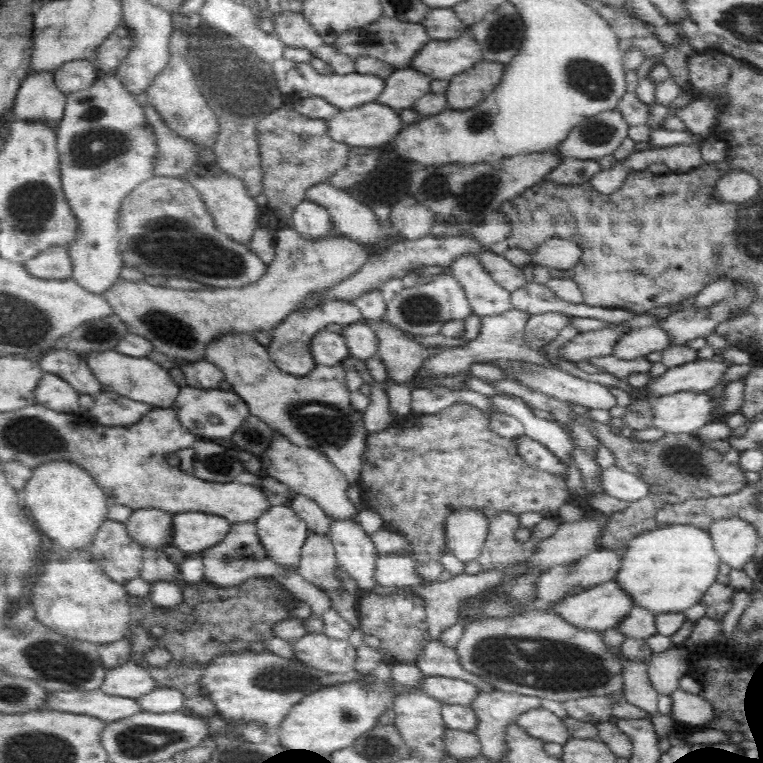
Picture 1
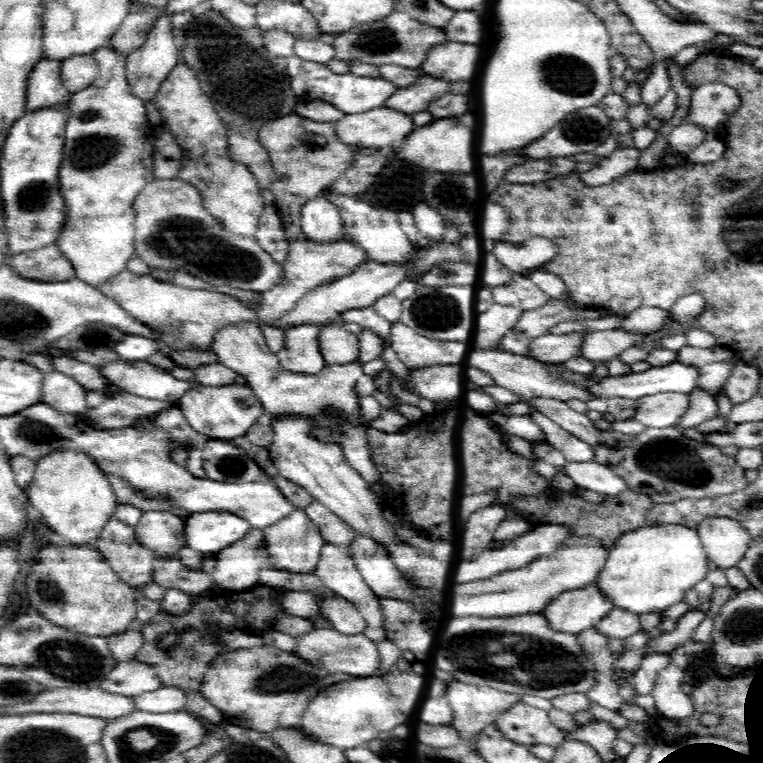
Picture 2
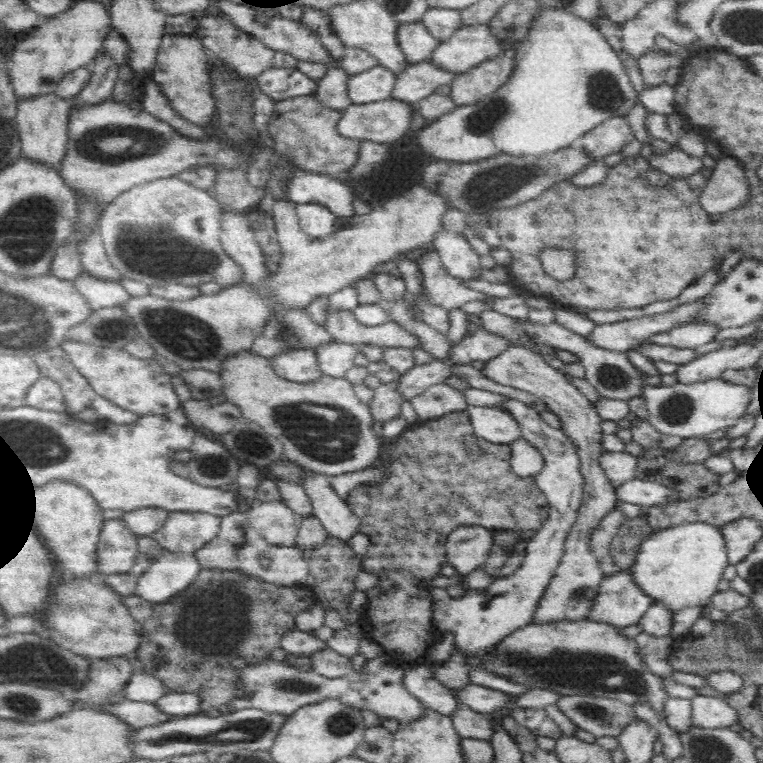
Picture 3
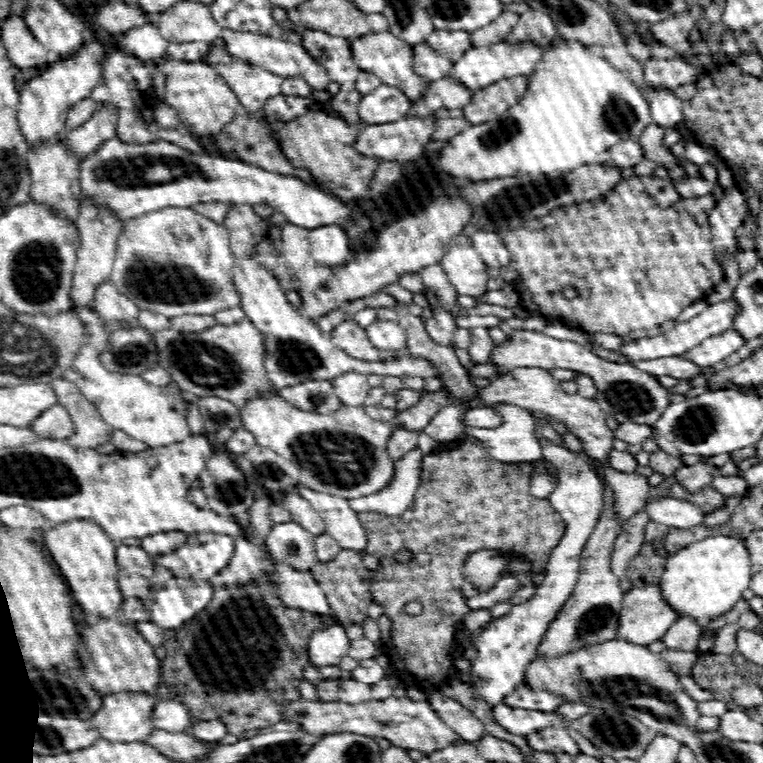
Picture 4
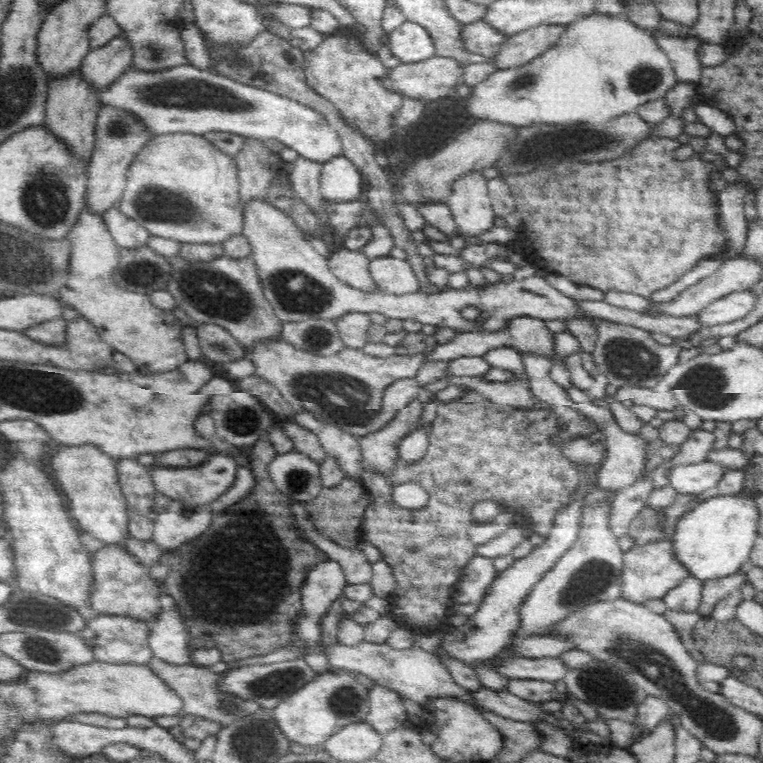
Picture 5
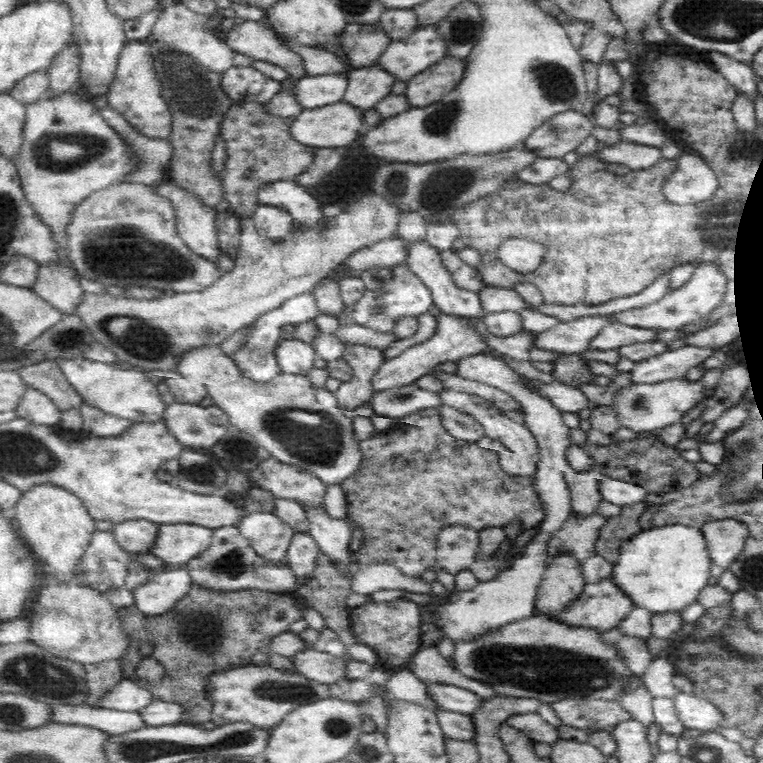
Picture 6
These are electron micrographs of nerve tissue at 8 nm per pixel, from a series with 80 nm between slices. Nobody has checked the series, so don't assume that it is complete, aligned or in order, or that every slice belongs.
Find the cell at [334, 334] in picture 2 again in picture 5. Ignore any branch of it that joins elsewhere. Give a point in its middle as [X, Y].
[354, 329]

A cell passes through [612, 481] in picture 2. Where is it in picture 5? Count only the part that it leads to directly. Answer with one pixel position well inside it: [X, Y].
[684, 478]

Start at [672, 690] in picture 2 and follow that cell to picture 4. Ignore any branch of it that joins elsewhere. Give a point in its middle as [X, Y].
[736, 725]

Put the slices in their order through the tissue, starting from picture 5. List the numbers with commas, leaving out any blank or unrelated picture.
5, 4, 3, 6, 1, 2

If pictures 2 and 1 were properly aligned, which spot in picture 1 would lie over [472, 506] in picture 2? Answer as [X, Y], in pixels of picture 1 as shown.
[493, 509]

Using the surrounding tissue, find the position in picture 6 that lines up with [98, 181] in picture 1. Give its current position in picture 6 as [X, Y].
[57, 188]

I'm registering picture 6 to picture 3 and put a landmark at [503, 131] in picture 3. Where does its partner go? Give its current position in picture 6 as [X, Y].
[461, 130]

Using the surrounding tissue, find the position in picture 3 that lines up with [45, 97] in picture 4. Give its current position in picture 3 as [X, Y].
[37, 68]

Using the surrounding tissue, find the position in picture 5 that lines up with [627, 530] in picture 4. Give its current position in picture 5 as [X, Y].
[633, 487]

